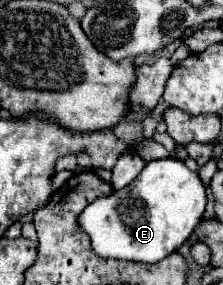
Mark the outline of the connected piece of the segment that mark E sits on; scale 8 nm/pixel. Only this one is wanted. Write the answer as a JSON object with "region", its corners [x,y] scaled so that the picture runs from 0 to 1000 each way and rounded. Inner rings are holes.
{"region":[[[744,551],[655,572],[637,607],[547,670],[511,670],[493,691],[439,698],[422,719],[377,733],[359,754],[359,796],[404,825],[413,874],[457,902],[565,909],[565,916],[655,916],[700,923],[780,888],[906,775],[924,733],[924,663],[879,600],[852,600],[807,558]]]}

